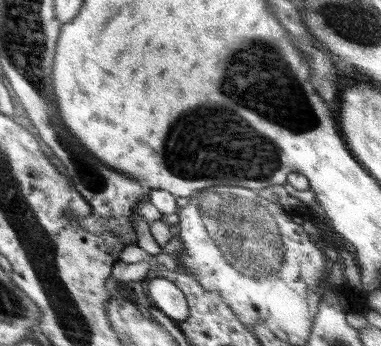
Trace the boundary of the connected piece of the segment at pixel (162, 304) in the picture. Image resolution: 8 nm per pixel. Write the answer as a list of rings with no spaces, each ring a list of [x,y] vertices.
[[[156,277],[149,282],[148,294],[153,305],[175,322],[186,321],[189,317],[189,305],[182,291],[172,281]]]

